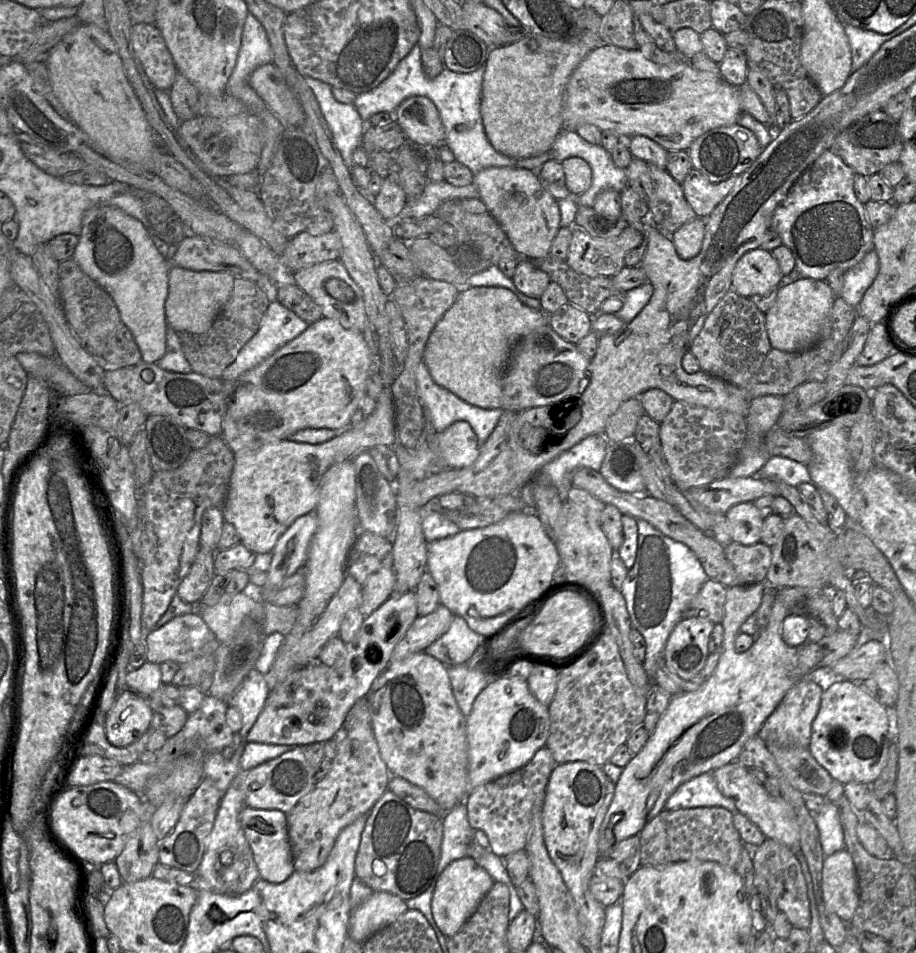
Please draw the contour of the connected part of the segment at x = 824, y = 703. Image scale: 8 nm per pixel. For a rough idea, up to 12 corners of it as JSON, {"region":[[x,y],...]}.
{"region":[[860,683],[822,693],[808,748],[838,782],[872,785],[889,708]]}

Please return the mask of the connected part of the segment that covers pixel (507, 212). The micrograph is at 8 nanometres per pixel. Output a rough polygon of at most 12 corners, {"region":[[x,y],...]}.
{"region":[[487,168],[473,185],[520,255],[549,255],[558,201],[536,172]]}

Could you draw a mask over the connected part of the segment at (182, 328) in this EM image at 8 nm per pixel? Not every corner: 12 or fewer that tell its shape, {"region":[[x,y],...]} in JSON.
{"region":[[170,267],[165,317],[206,333],[231,296],[226,271]]}

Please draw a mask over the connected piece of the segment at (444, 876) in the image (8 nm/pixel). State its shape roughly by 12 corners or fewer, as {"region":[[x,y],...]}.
{"region":[[468,856],[443,870],[431,912],[445,937],[458,932],[494,882]]}

